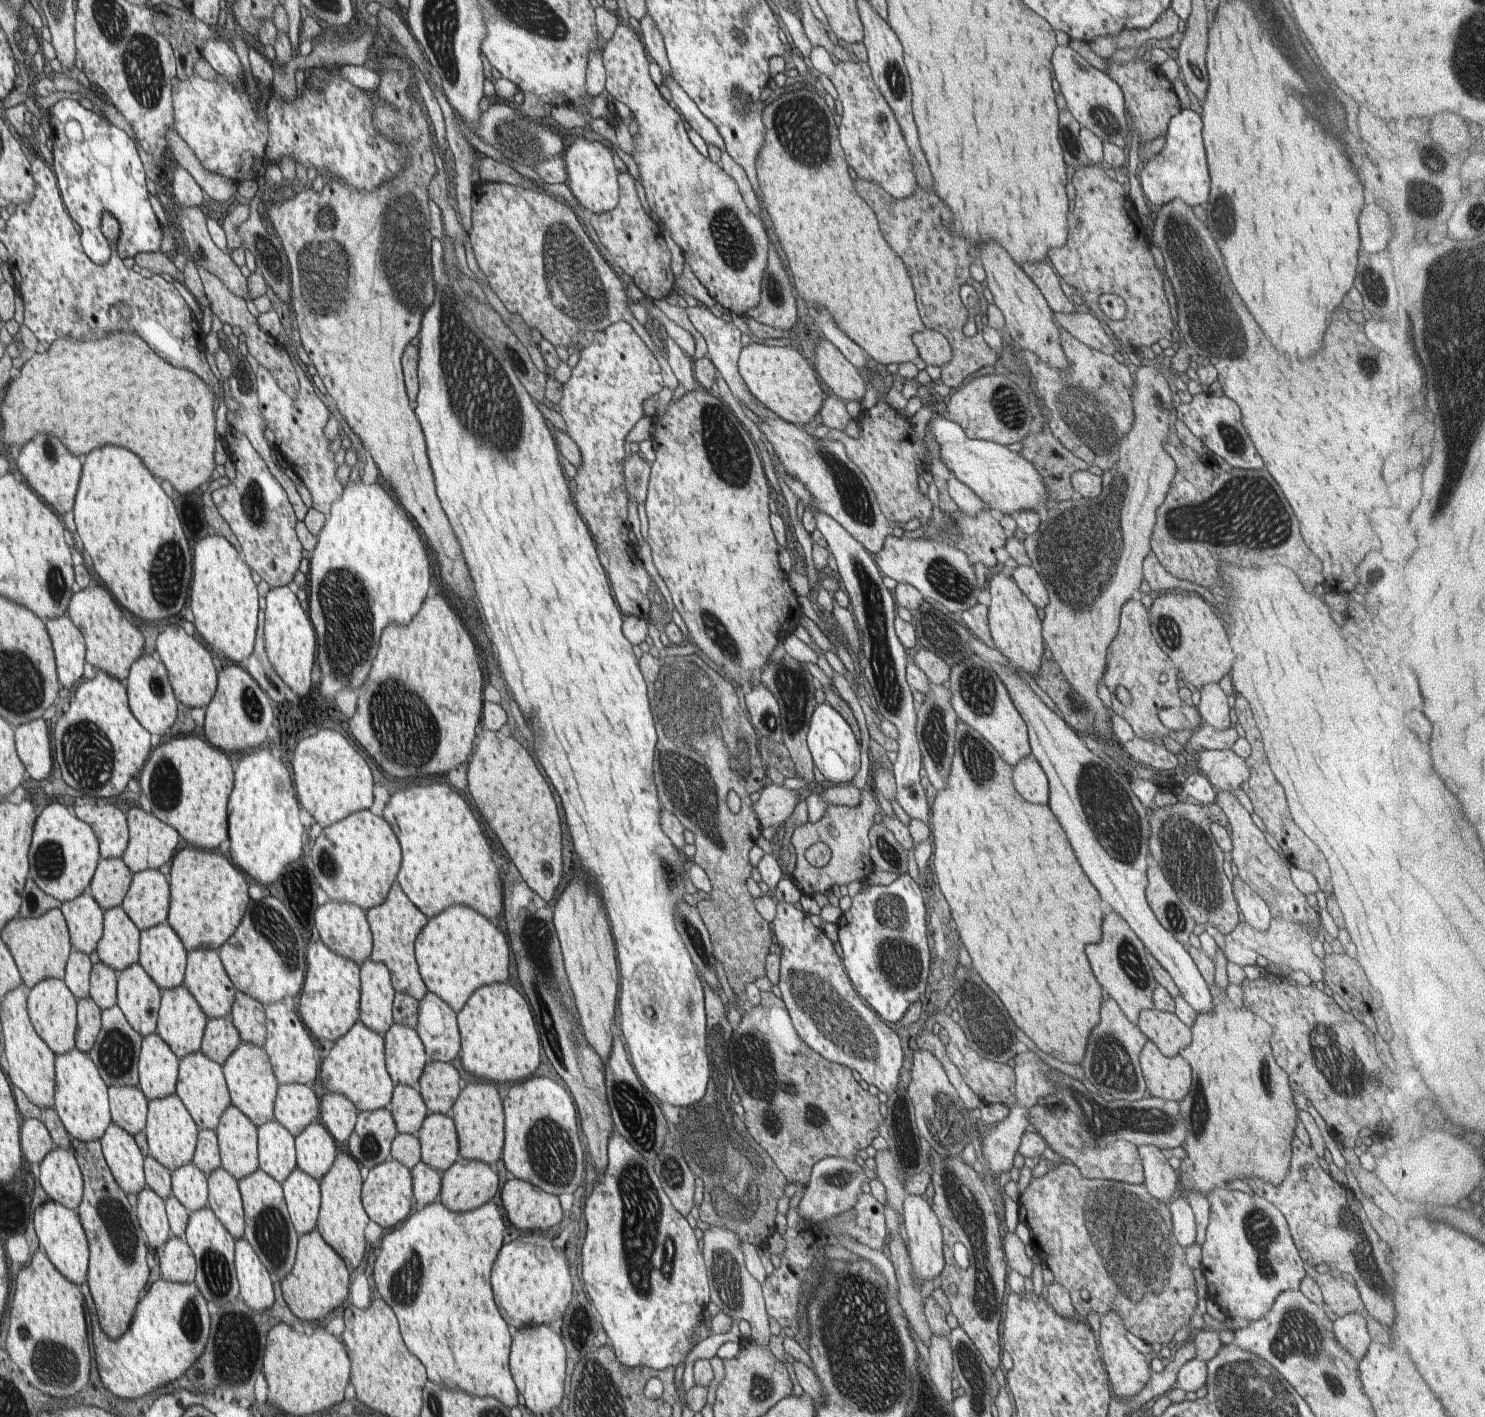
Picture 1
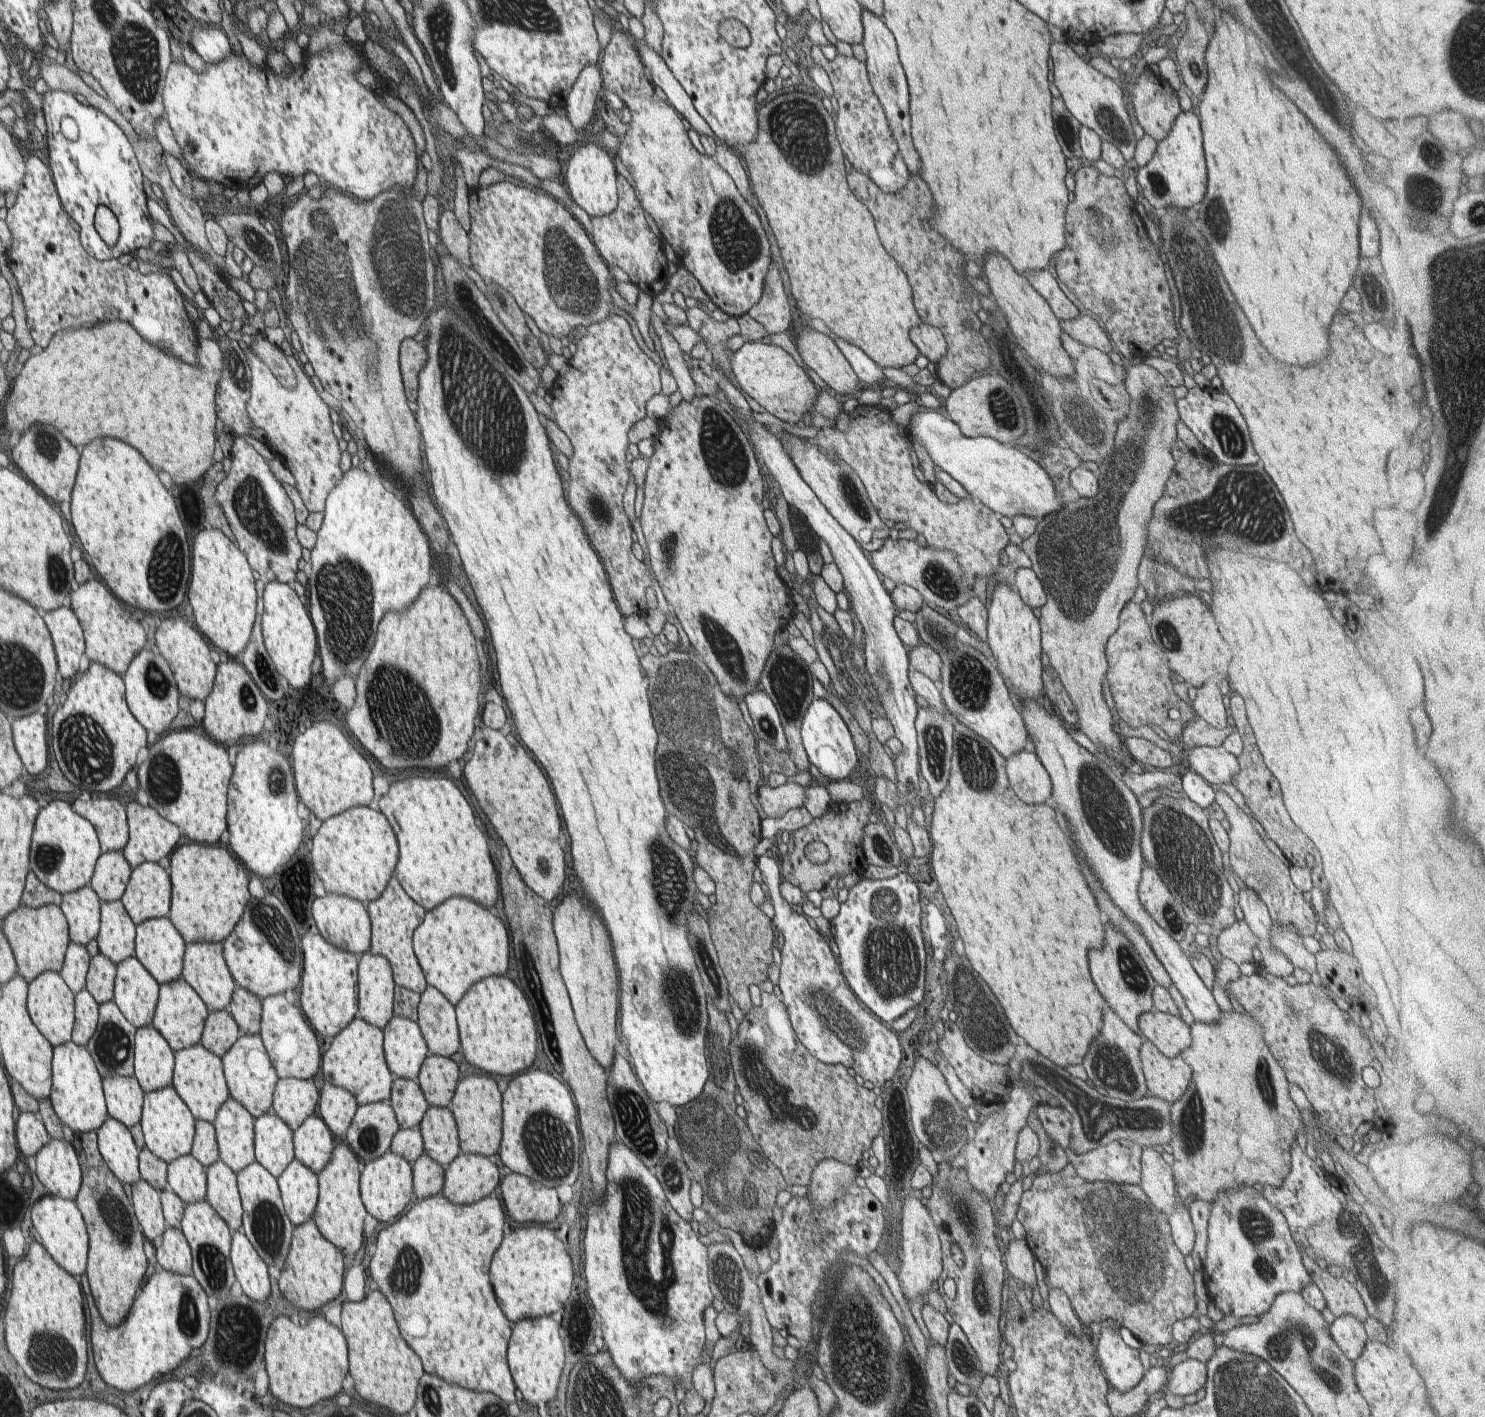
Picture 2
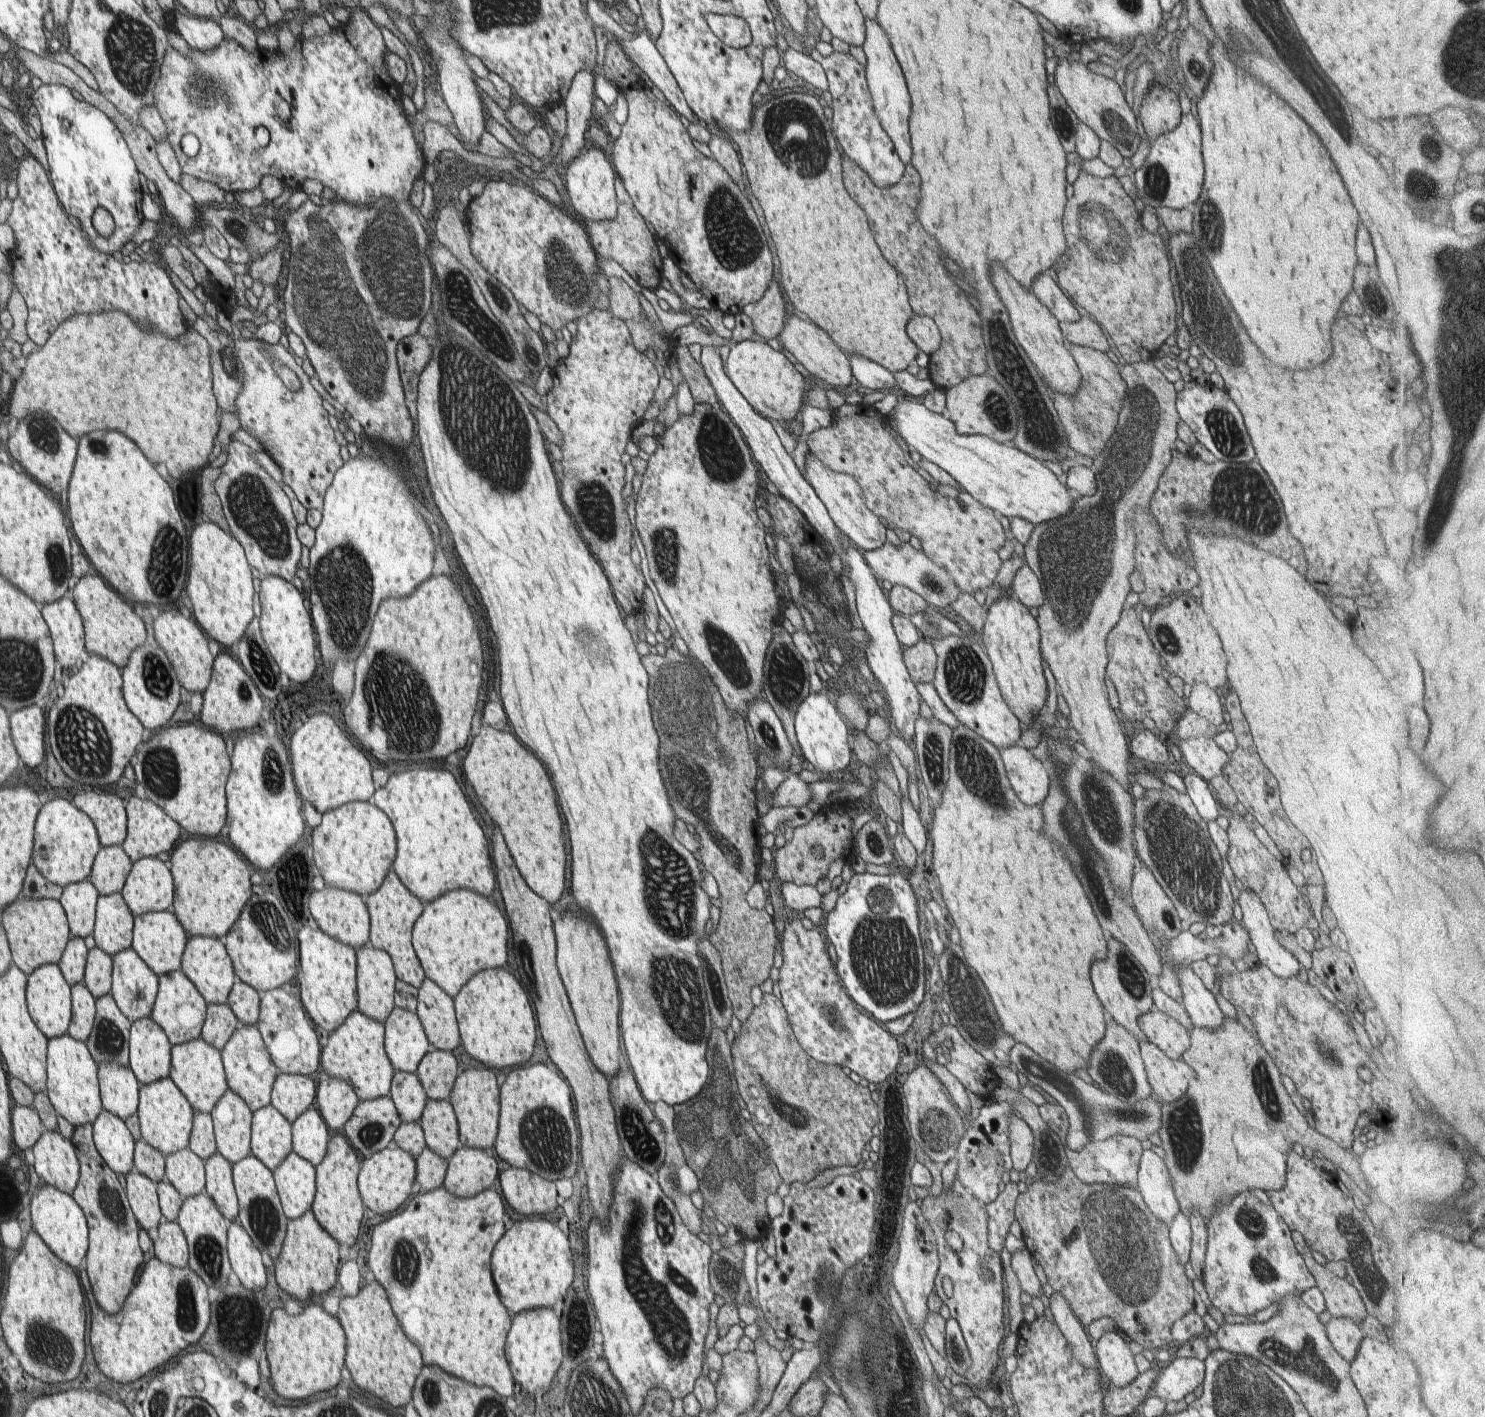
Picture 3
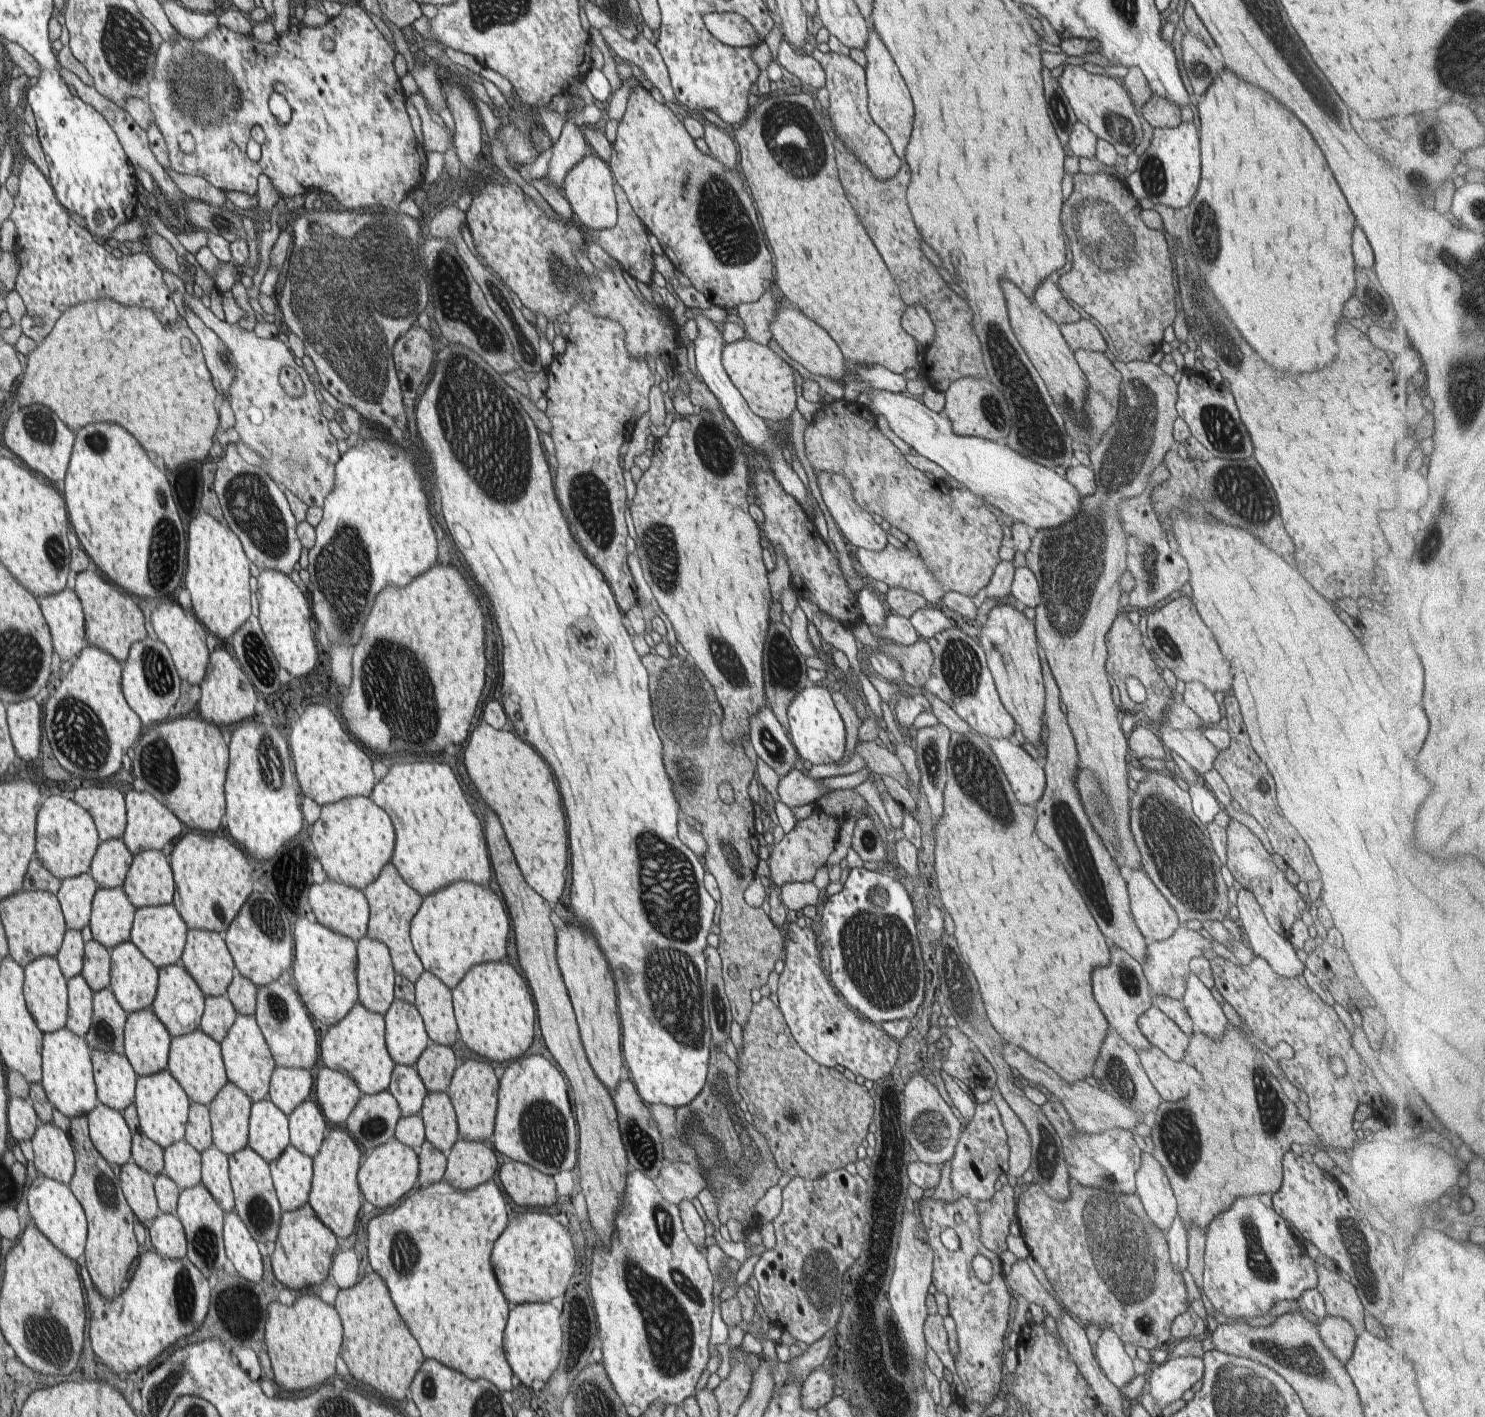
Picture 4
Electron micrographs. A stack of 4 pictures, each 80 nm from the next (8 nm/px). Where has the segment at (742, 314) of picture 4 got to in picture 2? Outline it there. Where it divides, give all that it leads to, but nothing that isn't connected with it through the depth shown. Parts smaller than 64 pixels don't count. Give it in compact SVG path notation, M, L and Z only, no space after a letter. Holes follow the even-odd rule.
M772 261L765 278L762 298L747 312L764 326L768 334L790 332L792 329L792 308L785 288L786 280L780 276L778 266Z

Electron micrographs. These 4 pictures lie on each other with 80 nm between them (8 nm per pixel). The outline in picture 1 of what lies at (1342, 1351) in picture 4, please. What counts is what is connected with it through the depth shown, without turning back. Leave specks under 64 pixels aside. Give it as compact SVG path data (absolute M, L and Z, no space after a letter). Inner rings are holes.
M1348 1313L1333 1322L1333 1333L1341 1346L1361 1361L1380 1330L1380 1321L1373 1321L1364 1313Z

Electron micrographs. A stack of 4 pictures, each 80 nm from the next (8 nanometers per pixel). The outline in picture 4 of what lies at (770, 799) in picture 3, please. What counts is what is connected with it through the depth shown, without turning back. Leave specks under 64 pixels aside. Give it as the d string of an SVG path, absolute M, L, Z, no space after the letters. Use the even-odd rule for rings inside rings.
M792 769L783 776L778 783L778 796L789 808L814 804L817 800L828 793L819 780L805 776L802 771Z

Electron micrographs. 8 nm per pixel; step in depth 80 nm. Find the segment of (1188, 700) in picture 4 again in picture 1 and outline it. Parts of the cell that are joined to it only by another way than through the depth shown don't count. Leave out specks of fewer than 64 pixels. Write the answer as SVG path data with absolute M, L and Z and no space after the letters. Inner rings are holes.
M1210 683L1200 688L1201 701L1197 712L1202 717L1203 723L1212 725L1215 729L1225 731L1233 726L1230 719L1228 697L1218 683Z

